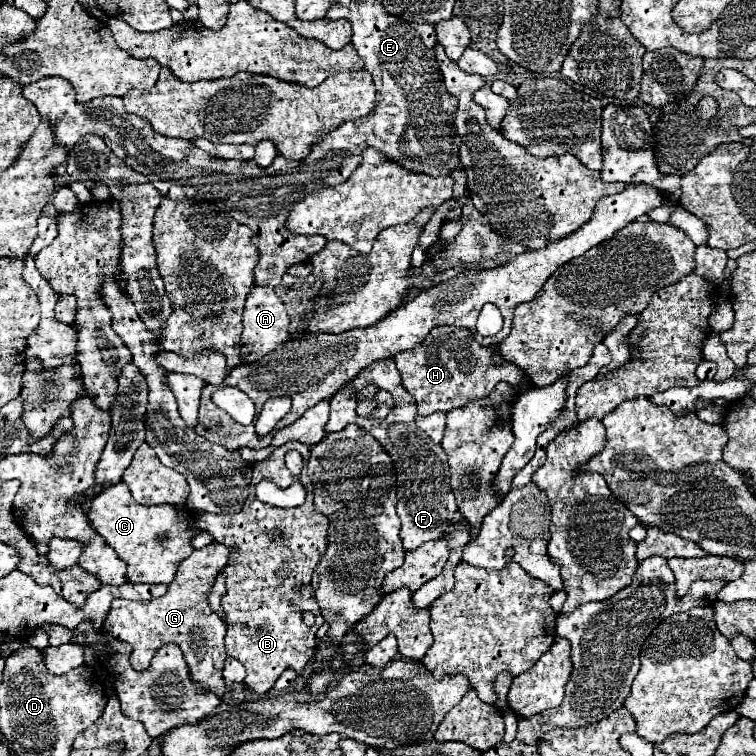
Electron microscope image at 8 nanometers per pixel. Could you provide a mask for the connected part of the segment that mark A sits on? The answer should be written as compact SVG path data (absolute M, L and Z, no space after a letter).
M254 286L248 292L246 308L244 308L244 330L242 330L242 362L256 362L258 358L272 352L278 344L290 338L288 334L288 312L276 292L268 286Z

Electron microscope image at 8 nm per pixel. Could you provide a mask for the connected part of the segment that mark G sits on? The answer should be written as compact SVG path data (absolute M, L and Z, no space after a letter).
M208 544L194 550L178 566L176 578L162 598L148 602L114 600L112 608L104 620L104 630L114 638L132 644L130 663L135 670L142 671L150 666L152 657L160 644L178 644L186 656L190 678L198 678L198 688L202 692L214 692L218 698L224 696L226 684L222 678L224 660L228 658L224 648L226 624L210 610L208 594L212 590L216 574L228 564L230 550L224 544Z

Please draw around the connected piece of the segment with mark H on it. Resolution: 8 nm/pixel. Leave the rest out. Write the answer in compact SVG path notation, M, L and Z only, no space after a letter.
M438 326L428 338L416 348L396 354L394 362L400 370L404 388L416 398L418 414L428 416L434 412L450 412L460 406L466 406L474 398L486 398L498 382L506 382L516 390L516 396L522 390L524 372L508 362L492 362L494 348L480 346L474 336L464 328Z

